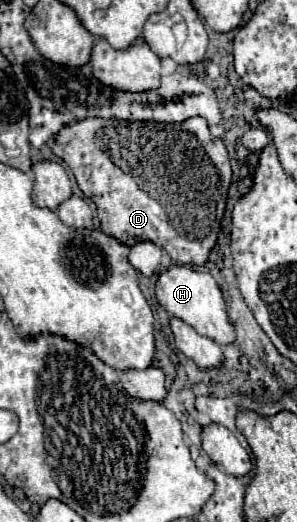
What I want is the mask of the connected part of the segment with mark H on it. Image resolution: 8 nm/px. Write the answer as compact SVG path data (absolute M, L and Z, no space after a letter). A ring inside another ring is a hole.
M170 266L166 272L162 272L158 276L156 298L168 314L184 320L198 334L212 338L216 344L226 346L226 344L232 344L236 340L236 330L228 318L222 290L210 272L194 270L194 268L186 268L186 266Z

